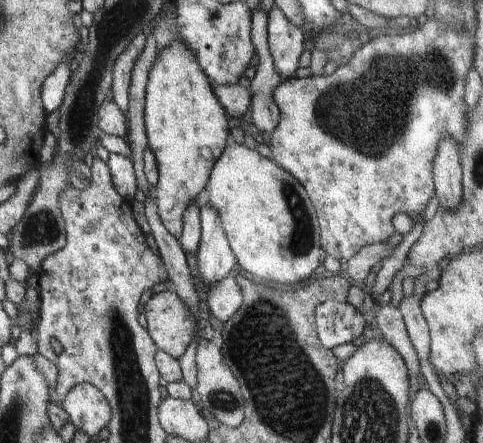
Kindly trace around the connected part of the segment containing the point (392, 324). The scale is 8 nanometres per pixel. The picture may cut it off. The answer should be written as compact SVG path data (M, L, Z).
M379 306L376 311L376 324L386 339L401 355L409 370L410 402L414 394L424 386L415 348L410 342L406 325L398 307Z

